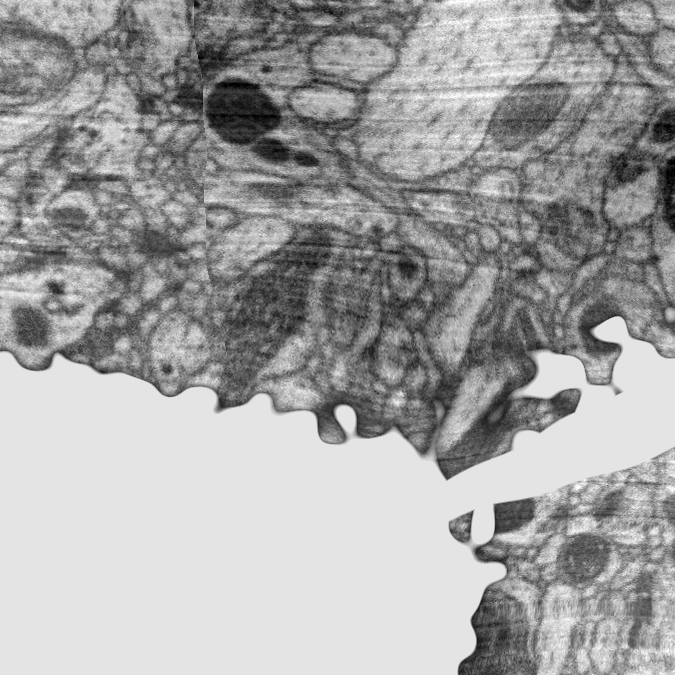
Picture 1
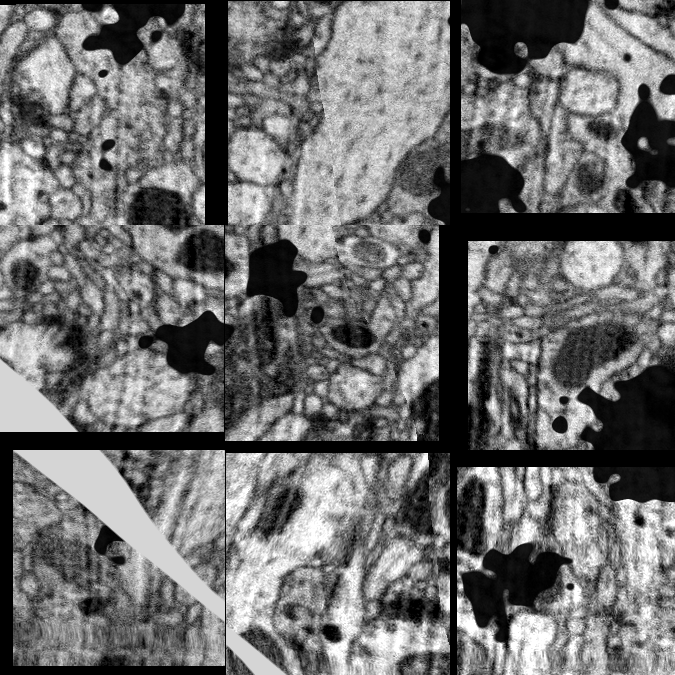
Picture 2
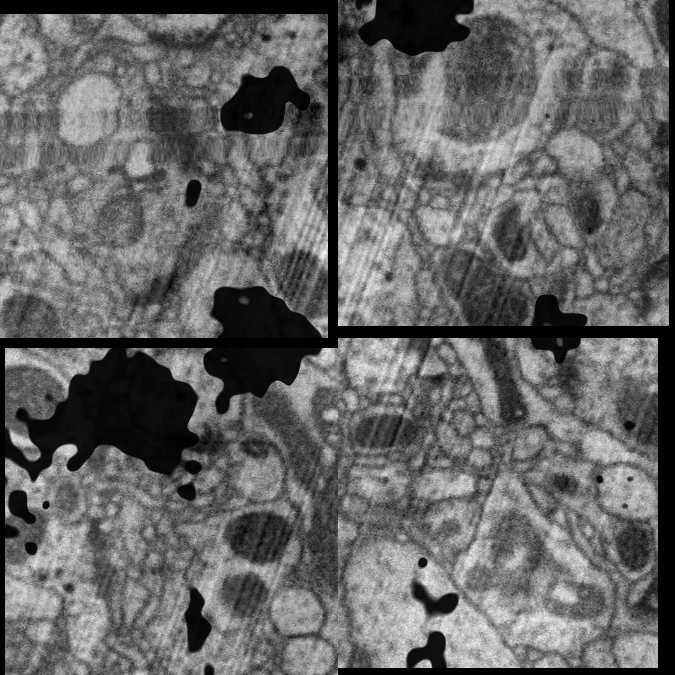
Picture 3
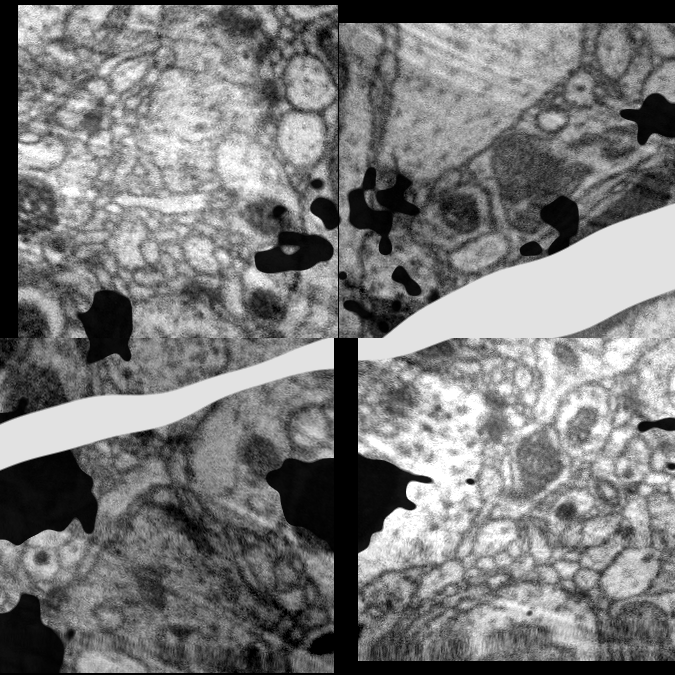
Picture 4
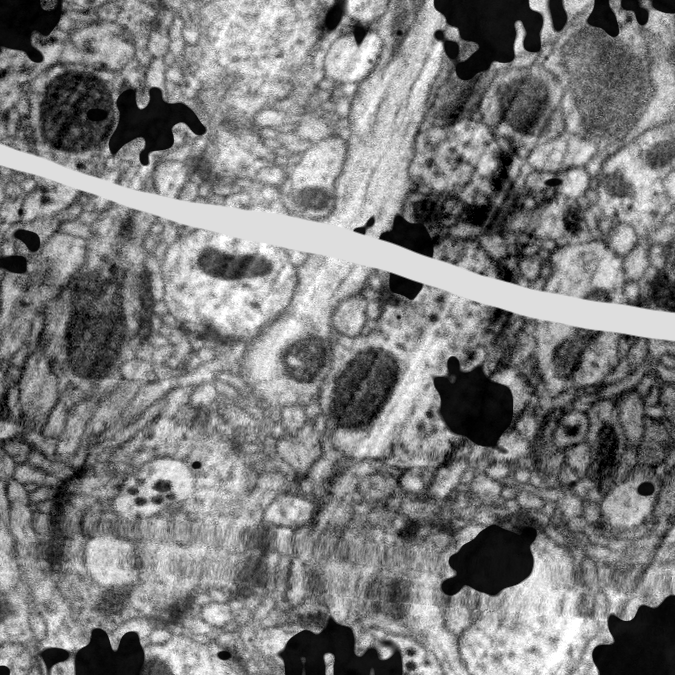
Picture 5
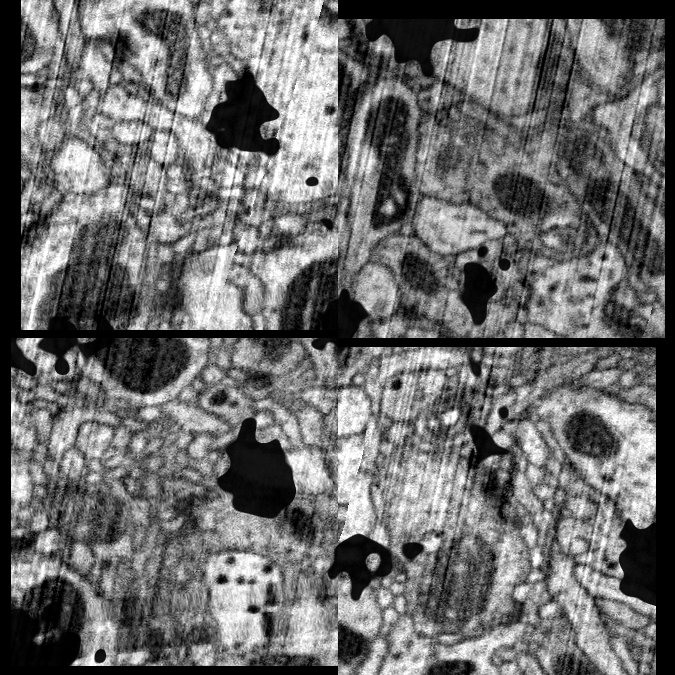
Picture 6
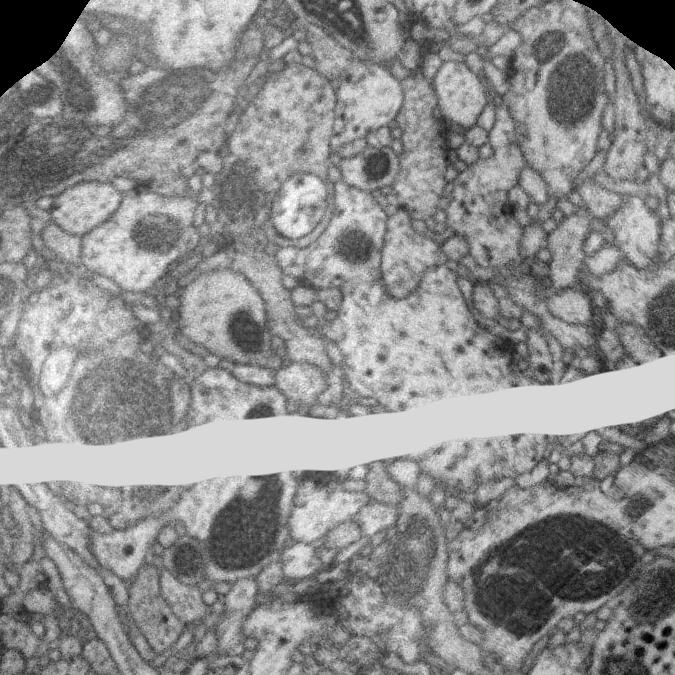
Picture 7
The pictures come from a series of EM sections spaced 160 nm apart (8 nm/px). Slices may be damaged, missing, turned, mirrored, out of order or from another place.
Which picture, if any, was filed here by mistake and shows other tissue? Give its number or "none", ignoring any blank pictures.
none

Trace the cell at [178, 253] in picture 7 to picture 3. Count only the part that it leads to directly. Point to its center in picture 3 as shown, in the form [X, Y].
[295, 610]

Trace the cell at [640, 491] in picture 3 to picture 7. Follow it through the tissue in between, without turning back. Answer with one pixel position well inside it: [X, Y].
[462, 96]

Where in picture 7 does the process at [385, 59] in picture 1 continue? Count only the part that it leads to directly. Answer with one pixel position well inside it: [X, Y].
[83, 206]

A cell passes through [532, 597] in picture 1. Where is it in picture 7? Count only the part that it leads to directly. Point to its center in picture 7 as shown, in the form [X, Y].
[674, 488]

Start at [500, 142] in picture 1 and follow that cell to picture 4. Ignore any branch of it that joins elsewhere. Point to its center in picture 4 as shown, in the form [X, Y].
[540, 175]

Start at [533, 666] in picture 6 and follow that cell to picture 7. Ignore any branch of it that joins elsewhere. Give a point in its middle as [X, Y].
[187, 601]

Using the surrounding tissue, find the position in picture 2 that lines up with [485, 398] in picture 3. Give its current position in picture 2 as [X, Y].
[433, 319]

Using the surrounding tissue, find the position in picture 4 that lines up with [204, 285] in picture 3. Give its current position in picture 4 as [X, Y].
[214, 507]

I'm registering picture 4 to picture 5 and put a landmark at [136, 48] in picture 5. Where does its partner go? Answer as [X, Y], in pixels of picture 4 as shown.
[72, 150]

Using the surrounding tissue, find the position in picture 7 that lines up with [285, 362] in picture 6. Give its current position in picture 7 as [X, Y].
[167, 648]

